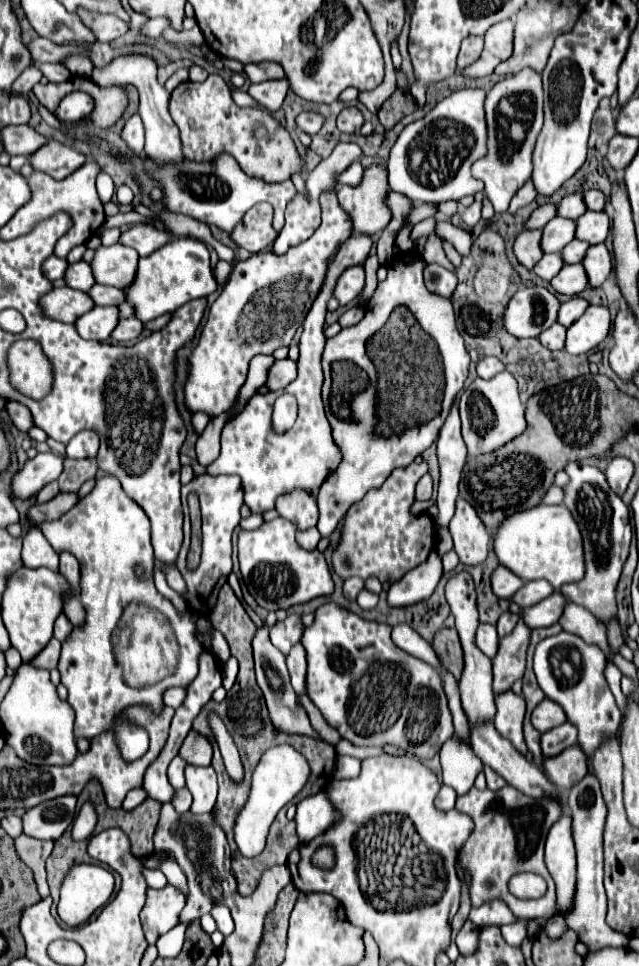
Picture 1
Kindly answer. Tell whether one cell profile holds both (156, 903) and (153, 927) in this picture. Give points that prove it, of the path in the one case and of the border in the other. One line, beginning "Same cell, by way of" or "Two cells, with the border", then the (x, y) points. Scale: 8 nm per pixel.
Same cell, by way of (154, 915)

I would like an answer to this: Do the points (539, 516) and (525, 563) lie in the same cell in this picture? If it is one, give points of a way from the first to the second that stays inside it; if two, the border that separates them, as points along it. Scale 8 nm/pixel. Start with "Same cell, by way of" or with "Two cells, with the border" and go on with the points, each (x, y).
Same cell, by way of (533, 541)

